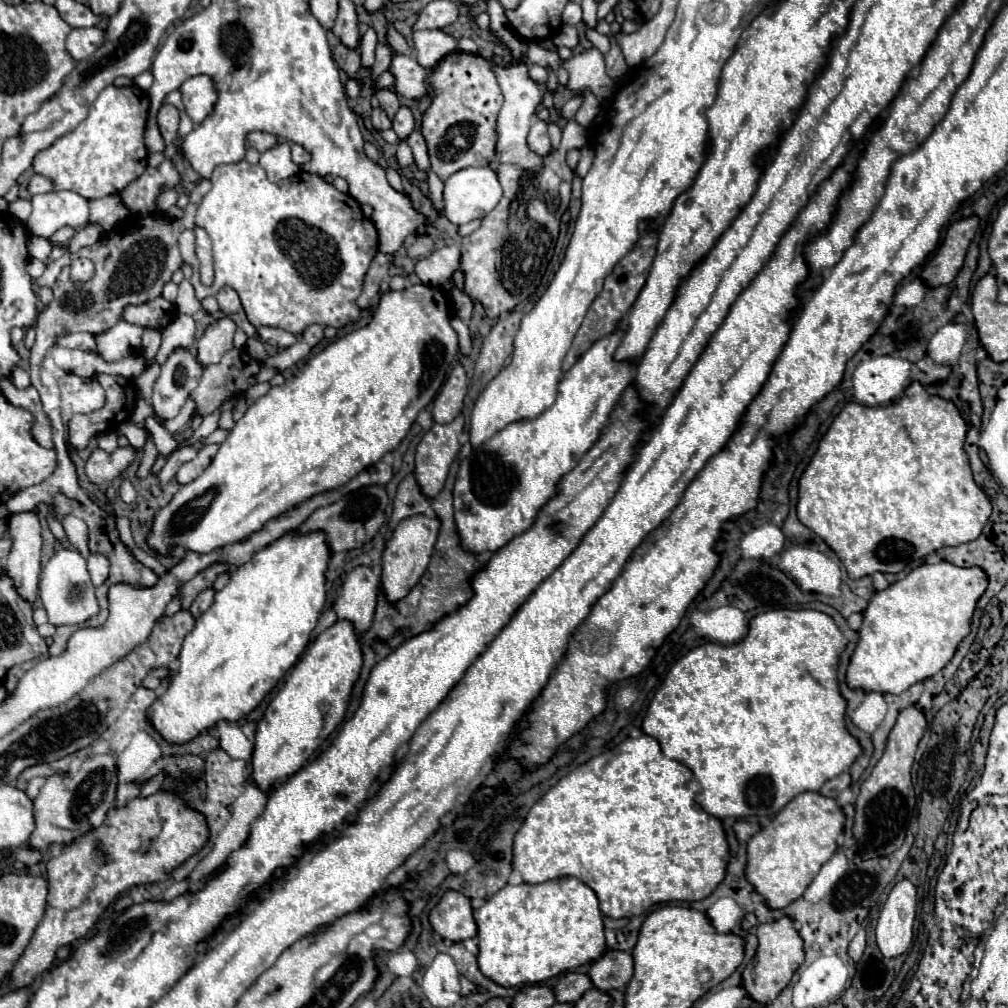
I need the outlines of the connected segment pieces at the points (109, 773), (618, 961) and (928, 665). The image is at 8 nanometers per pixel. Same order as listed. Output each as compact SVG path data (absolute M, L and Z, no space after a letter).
M111 754L91 756L83 760L81 770L75 776L55 774L47 778L43 788L39 790L37 798L33 800L33 816L35 816L35 830L29 836L29 848L41 850L49 844L73 844L85 832L99 828L107 812L115 806L115 790L117 790L117 768Z
M609 950L601 956L601 960L595 960L589 968L589 978L593 988L601 990L601 992L609 992L609 990L625 990L625 986L629 984L629 980L633 978L633 958L629 952L621 952L621 950Z
M949 562L921 564L903 580L875 592L863 610L859 642L847 668L849 688L901 694L915 682L935 676L949 664L959 642L971 630L977 600L987 588L981 568L959 568Z

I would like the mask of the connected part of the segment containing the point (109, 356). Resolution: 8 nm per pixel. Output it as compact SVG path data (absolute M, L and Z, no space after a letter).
M119 320L113 328L99 334L99 356L105 362L117 362L141 354L141 334L141 326Z

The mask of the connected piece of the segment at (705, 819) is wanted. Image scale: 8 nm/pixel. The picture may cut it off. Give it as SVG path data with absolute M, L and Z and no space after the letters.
M651 736L627 738L617 748L613 748L609 752L603 752L599 756L593 756L589 762L585 762L585 764L577 766L575 770L571 770L555 786L551 786L541 796L539 802L535 802L531 806L529 814L525 816L523 826L517 830L517 834L513 838L513 870L523 876L525 884L543 884L547 880L555 880L555 878L561 878L561 876L575 876L581 882L585 882L597 894L599 908L609 918L641 916L649 908L653 908L655 904L663 904L663 902L695 902L695 900L703 900L725 878L725 866L729 862L729 848L727 848L727 840L725 840L721 820L707 814L695 802L695 790L693 788L695 788L693 772L687 766L683 766L681 762L663 756L663 752L661 752L655 738L651 738Z

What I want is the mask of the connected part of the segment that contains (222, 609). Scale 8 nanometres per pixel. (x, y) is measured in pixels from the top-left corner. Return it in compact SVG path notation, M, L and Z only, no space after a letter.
M289 532L231 572L227 586L215 594L211 608L185 636L179 652L179 670L171 678L169 688L149 706L149 722L167 742L187 744L215 728L219 720L241 720L279 684L305 651L325 607L325 570L329 558L323 532L305 536Z

